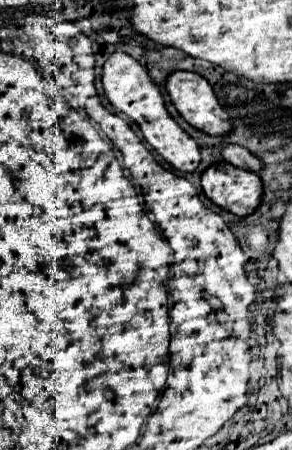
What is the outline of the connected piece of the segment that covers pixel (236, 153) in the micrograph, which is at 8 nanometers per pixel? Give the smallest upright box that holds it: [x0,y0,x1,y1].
[223,144,263,172]

